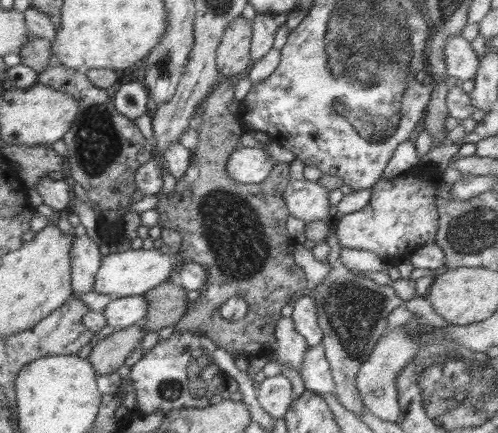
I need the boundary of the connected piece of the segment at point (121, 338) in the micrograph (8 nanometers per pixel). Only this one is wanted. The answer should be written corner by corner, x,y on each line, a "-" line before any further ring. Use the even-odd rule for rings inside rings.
139,325
116,330
114,333
99,340
87,357
97,374
106,375
117,371
124,364
128,354
139,347
148,330

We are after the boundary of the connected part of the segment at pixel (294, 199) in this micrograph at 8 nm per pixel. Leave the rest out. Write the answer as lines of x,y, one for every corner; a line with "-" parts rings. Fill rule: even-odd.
292,160
290,163
290,180
283,194
285,207
289,216
295,216
305,223
328,219
330,212
329,191
318,182
310,182
303,176
305,165
300,160

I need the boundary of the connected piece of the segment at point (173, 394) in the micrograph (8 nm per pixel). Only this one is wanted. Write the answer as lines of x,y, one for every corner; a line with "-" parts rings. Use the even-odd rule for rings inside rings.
174,331
169,338
160,338
149,352
145,352
142,358
130,367
129,379
136,390
136,402
142,416
155,413
165,415
180,408
208,407
208,404
200,404
200,400
196,400
190,393
186,368
192,358
208,352
212,354
216,348
213,340
190,331

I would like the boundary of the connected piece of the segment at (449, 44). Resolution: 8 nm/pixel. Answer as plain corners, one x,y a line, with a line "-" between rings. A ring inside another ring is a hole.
461,34
451,36
443,46
447,74
452,81
472,80
479,69
478,55

